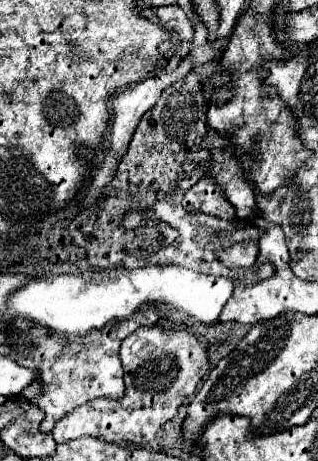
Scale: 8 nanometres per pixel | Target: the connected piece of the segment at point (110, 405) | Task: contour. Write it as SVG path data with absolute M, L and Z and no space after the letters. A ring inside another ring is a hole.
M161 325L139 327L121 343L121 361L125 371L125 393L121 399L99 397L81 407L71 415L65 415L53 429L57 443L91 435L109 443L131 441L145 445L157 431L177 413L179 405L189 397L197 383L209 371L209 359L205 347L189 331L171 331Z

